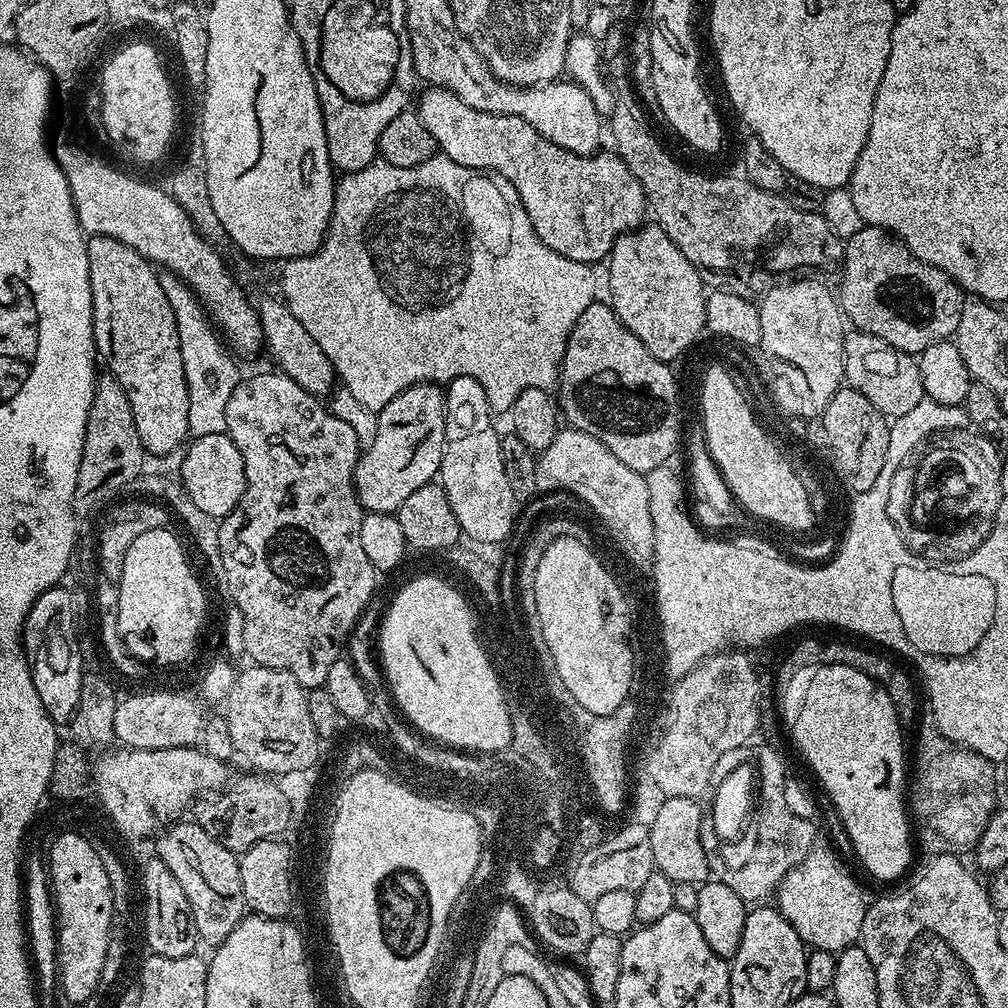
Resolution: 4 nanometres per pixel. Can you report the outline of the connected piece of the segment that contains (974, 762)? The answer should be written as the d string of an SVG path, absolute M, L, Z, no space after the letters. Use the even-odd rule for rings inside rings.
M930 710L923 711L921 713L918 729L920 728L920 732L918 734L918 738L916 740L916 766L914 768L914 778L910 780L908 786L908 808L916 829L918 828L918 832L920 834L920 840L918 836L918 846L920 846L923 852L926 854L925 857L932 859L936 856L941 856L942 854L952 854L959 855L964 853L964 850L968 850L968 852L973 851L977 842L979 842L982 834L985 832L986 826L989 824L989 820L995 812L998 801L996 801L996 772L994 770L995 765L984 758L981 755L978 755L976 752L972 752L967 748L963 748L956 743L950 742L948 738L941 734L941 732L937 729L936 723L933 720L933 714Z

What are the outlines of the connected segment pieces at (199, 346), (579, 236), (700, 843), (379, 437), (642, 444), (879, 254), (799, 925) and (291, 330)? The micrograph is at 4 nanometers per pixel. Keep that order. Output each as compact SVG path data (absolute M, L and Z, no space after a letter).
M169 272L159 275L159 286L169 299L174 322L177 323L183 376L186 378L187 396L190 402L190 411L187 414L189 433L193 437L206 437L208 434L225 432L227 403L230 402L230 396L241 380L242 374L238 372L232 360L234 358L224 351L221 339L193 292L177 276Z
M428 86L423 90L425 92L420 96L418 115L425 133L440 143L439 151L458 162L458 166L476 168L479 172L496 172L506 178L506 182L518 190L518 198L534 226L534 234L538 234L538 238L542 238L550 250L574 262L596 266L612 251L618 237L645 223L644 212L646 216L649 207L642 186L638 178L630 174L626 162L622 162L611 151L581 154L562 150L560 146L554 146L554 142L542 138L542 134L538 134L538 130L534 130L534 126L520 116L486 114L482 110L474 110L474 106L466 106L462 98L445 88Z
M670 796L661 799L658 818L654 819L648 833L650 834L650 850L654 850L655 871L666 874L673 884L690 882L694 885L701 885L709 879L710 876L710 856L704 853L704 840L700 837L700 827L705 827L706 816L700 813L700 808L695 799L691 796Z
M433 383L415 384L398 393L396 397L378 413L377 433L374 437L374 442L371 442L368 448L361 451L360 461L356 463L356 497L360 500L360 506L365 512L390 512L394 514L400 509L402 502L406 502L406 498L410 498L410 494L414 494L414 490L418 490L418 486L426 486L437 479L440 463L443 460L444 454L444 401L445 389L441 387L441 385Z
M594 302L582 310L582 318L572 327L564 360L560 363L558 407L569 425L602 442L618 462L626 462L630 470L648 473L665 467L680 444L680 388L672 373L671 363L654 358L630 330L617 318L611 303Z
M871 226L858 230L846 240L842 267L844 277L840 280L840 292L838 288L838 303L855 331L874 334L874 338L882 338L882 342L890 342L890 346L913 354L926 350L926 346L934 346L934 342L955 337L966 299L964 289L950 278L950 274L938 270L938 266L919 260L903 240L897 240L891 232Z
M823 842L813 844L804 861L798 866L794 866L794 870L790 870L790 874L786 874L786 878L782 878L780 887L774 893L774 904L788 919L790 926L794 926L794 930L798 930L798 938L802 938L809 949L817 948L834 953L853 947L860 940L862 922L866 918L868 909L859 882L844 869L843 862Z
M262 294L254 300L256 312L259 314L262 326L265 349L269 350L273 360L277 363L277 369L293 378L298 386L302 386L307 393L317 398L327 397L335 387L338 377L326 354L318 342L314 341L306 331L306 326L291 314L288 305L270 294Z

